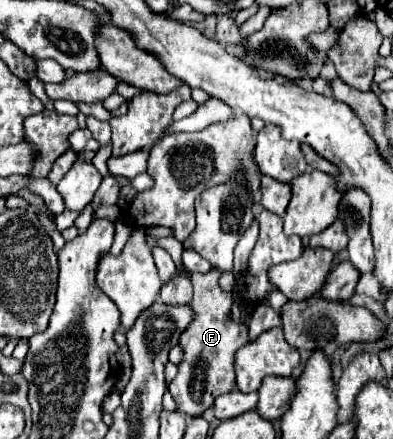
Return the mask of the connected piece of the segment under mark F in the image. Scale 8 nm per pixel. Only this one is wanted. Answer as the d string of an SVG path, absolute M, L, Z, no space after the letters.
M213 269L205 275L193 273L193 301L191 307L195 311L193 323L181 335L179 345L185 349L183 361L179 363L177 377L169 383L169 393L173 395L177 409L183 411L189 419L203 415L209 407L213 407L215 397L231 393L235 387L235 373L233 373L233 357L239 347L249 343L247 327L241 323L227 321L227 313L231 309L231 293L219 289L219 269Z

